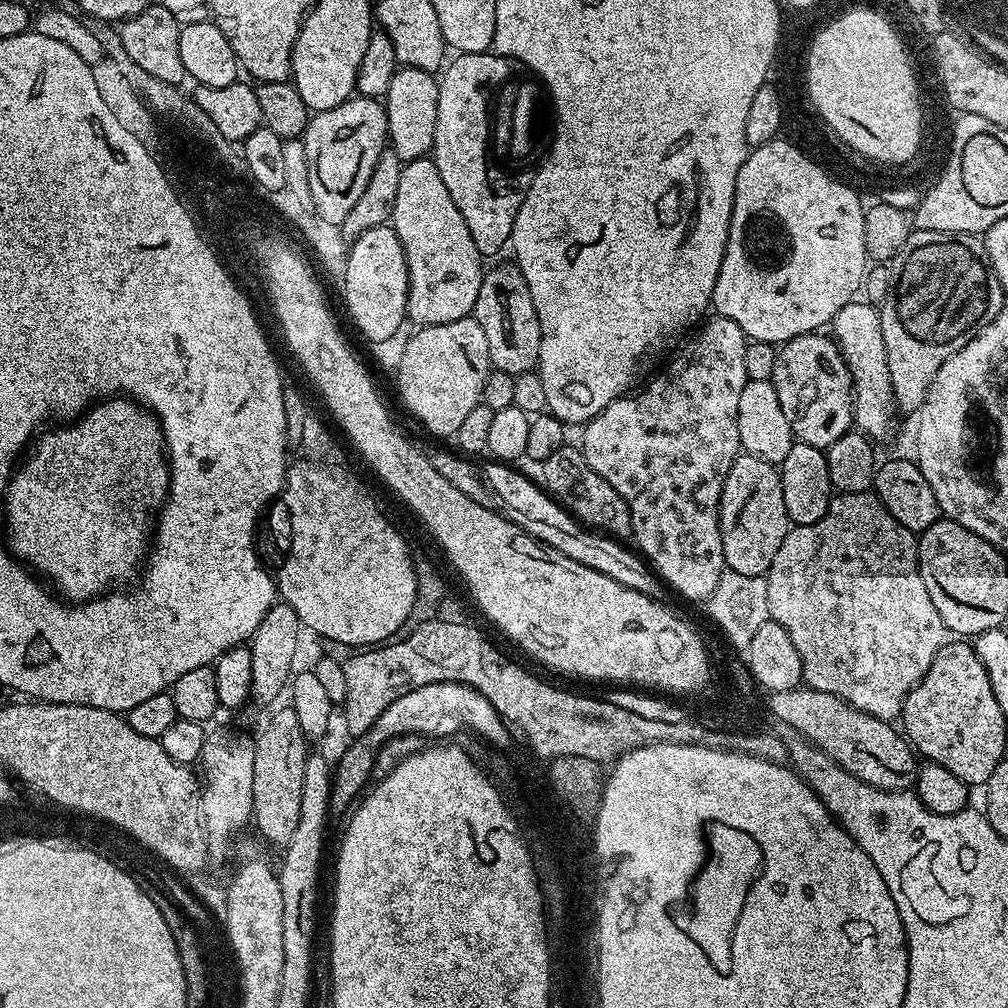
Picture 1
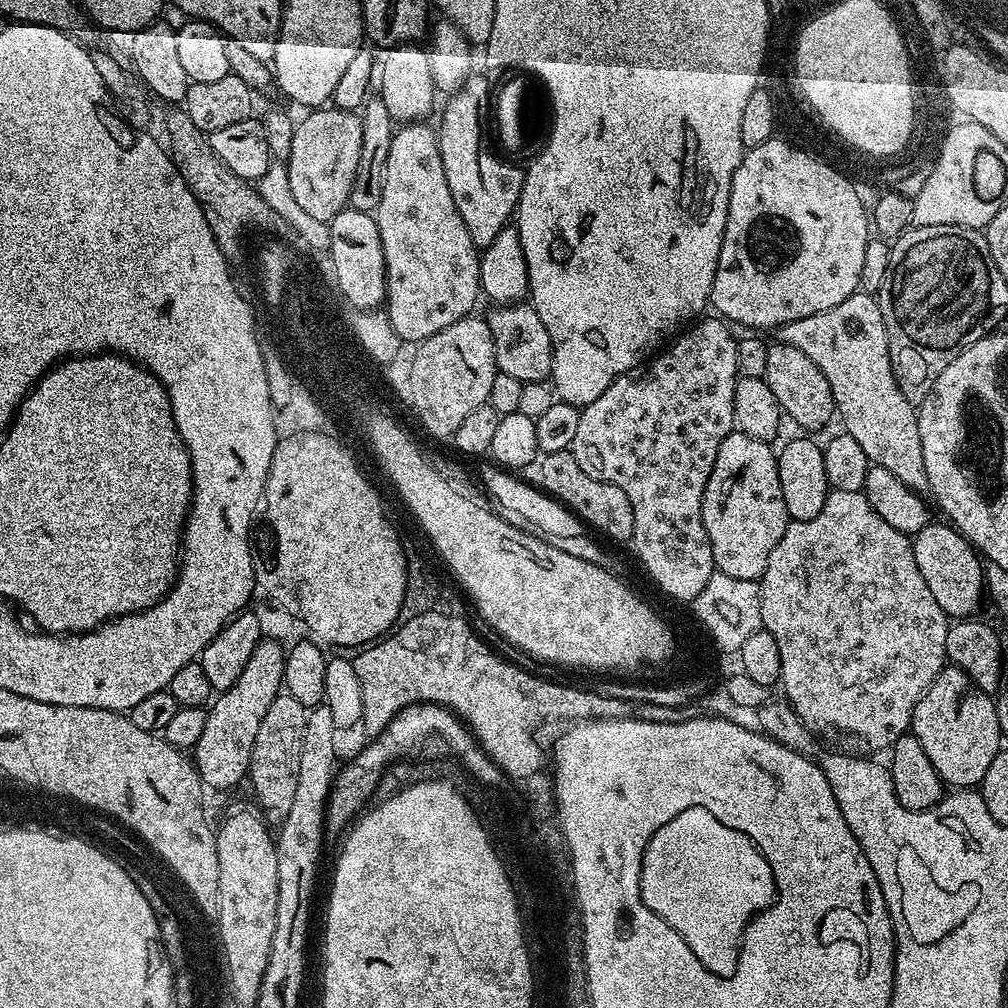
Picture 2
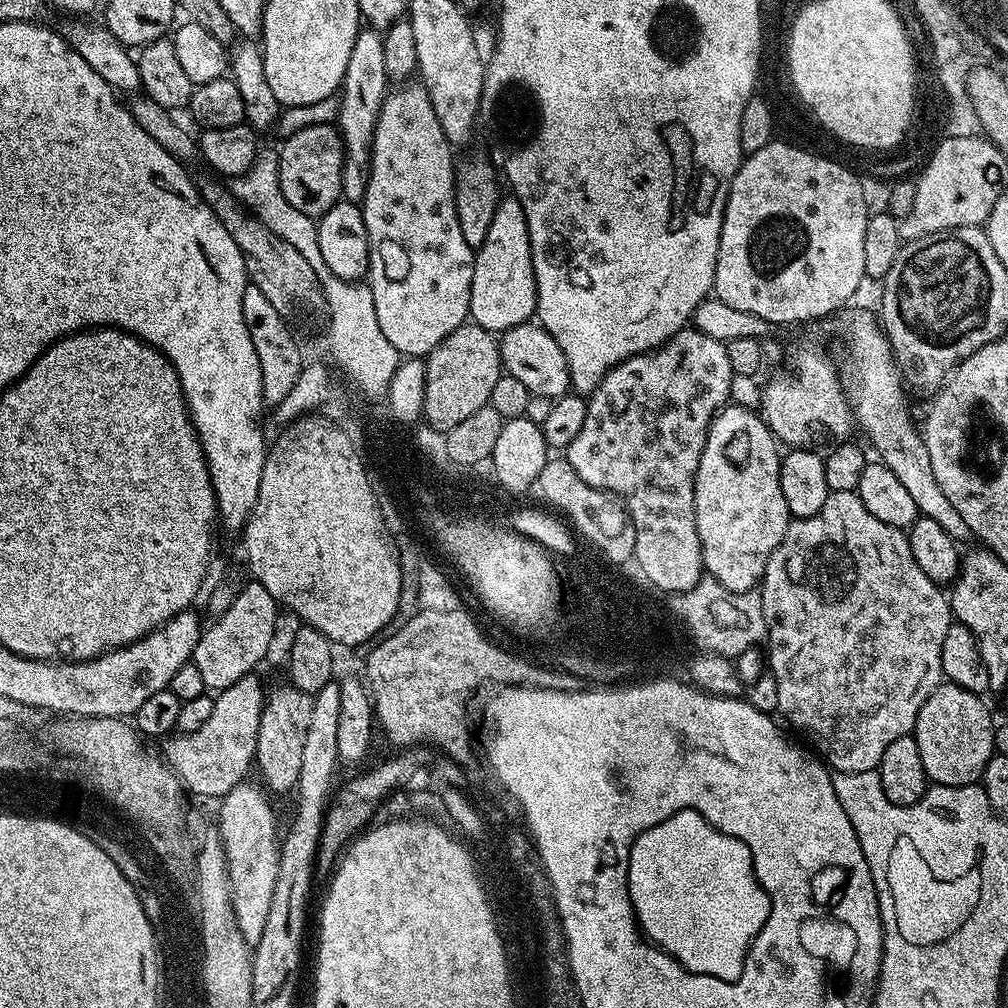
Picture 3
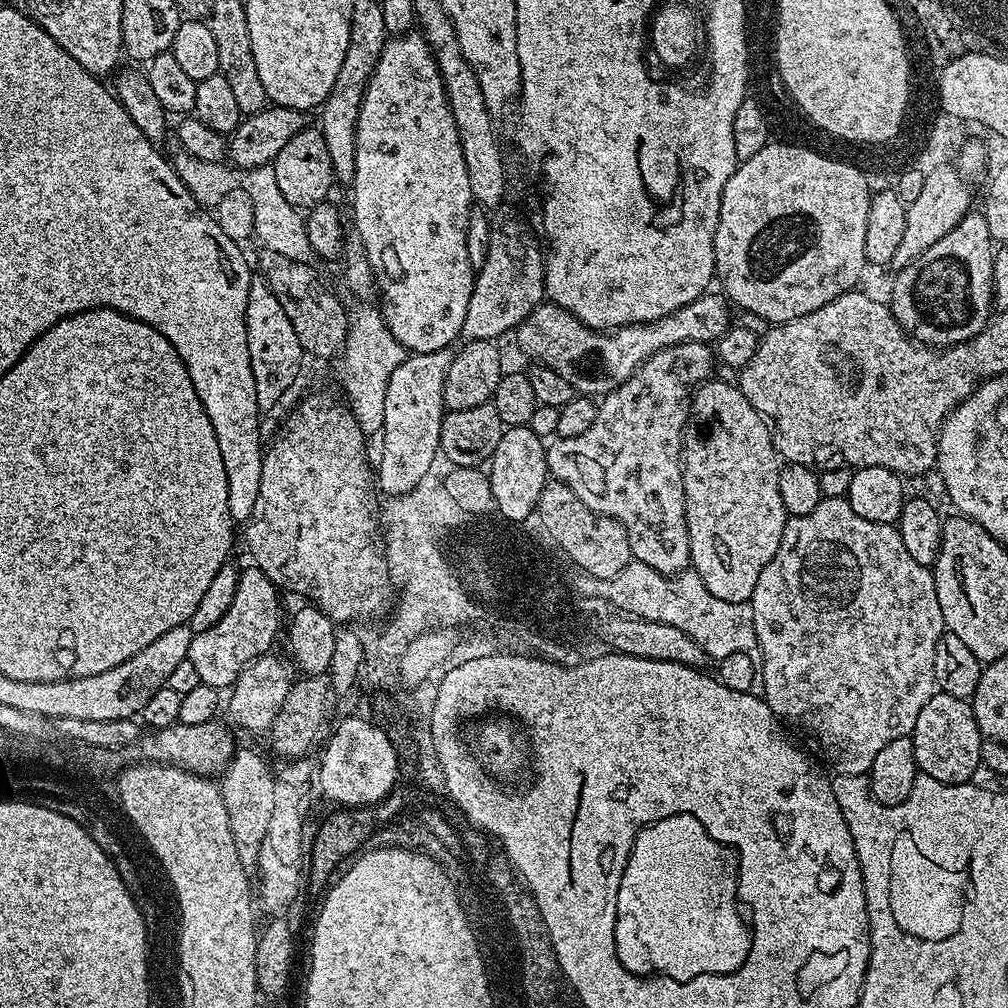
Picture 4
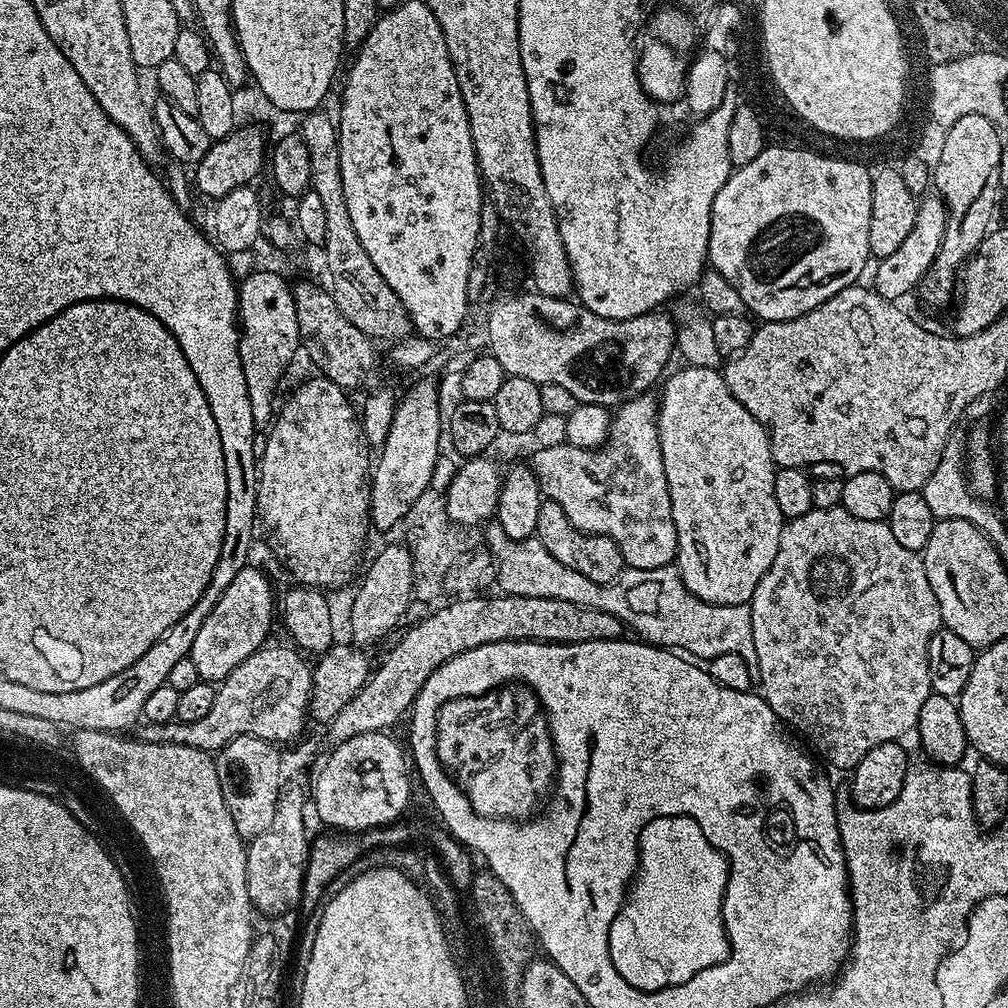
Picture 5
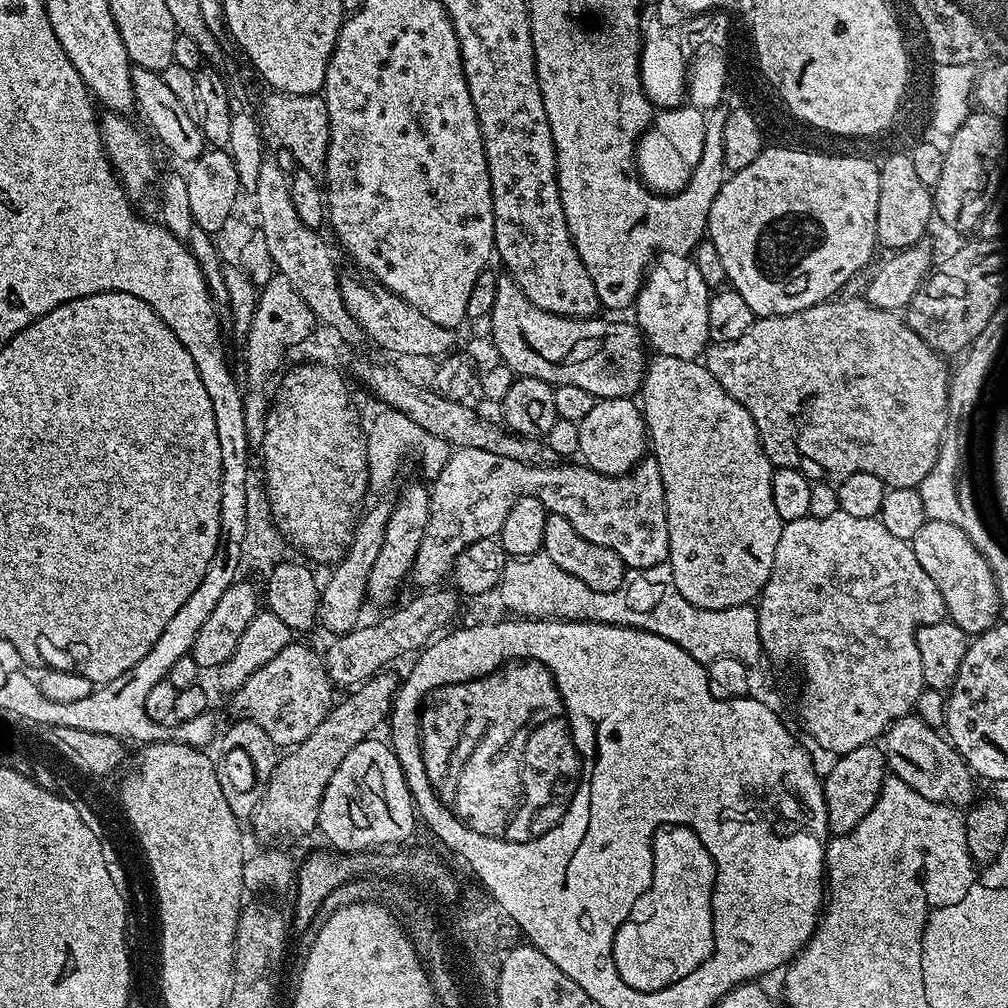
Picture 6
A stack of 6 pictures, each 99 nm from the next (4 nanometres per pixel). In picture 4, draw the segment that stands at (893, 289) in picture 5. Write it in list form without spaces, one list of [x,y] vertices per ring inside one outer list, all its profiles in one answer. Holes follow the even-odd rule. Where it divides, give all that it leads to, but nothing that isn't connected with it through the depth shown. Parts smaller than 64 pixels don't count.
[[[943,166],[925,175],[918,198],[914,198],[914,202],[907,205],[906,230],[898,250],[894,253],[891,263],[893,269],[906,267],[910,262],[914,262],[914,258],[934,246],[938,238],[946,238],[946,234],[950,234],[950,230],[954,230],[954,226],[958,226],[960,219],[973,207],[972,192],[964,185],[965,177],[955,167],[950,167]]]

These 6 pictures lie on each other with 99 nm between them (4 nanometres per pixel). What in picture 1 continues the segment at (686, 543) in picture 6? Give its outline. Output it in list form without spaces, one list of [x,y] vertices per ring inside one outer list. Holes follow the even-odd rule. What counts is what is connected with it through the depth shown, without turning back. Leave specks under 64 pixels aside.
[[[737,456],[730,474],[726,474],[720,495],[720,533],[724,567],[729,572],[747,576],[764,576],[782,538],[790,527],[786,498],[782,498],[782,482],[777,465],[760,457]]]

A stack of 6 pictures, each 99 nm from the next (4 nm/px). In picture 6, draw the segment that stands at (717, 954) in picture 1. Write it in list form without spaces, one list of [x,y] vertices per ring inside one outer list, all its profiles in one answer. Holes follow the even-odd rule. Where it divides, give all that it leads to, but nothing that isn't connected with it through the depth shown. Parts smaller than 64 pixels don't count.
[[[683,824],[661,825],[652,836],[652,876],[648,891],[652,914],[644,920],[633,919],[624,923],[612,943],[615,969],[628,986],[639,992],[657,992],[692,973],[710,956],[715,948],[715,916],[712,912],[715,881],[713,859],[692,828]]]

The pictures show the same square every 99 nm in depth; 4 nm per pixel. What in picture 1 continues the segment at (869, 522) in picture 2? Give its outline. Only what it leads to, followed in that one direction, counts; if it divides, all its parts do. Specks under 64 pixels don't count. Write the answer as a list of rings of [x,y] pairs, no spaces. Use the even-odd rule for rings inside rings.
[[[871,491],[833,495],[826,514],[818,518],[818,522],[789,527],[786,538],[782,538],[782,546],[778,546],[778,554],[774,554],[774,562],[770,562],[766,573],[766,606],[770,619],[778,622],[778,626],[782,626],[786,634],[790,634],[794,650],[798,650],[800,668],[804,671],[803,683],[819,692],[834,694],[846,701],[851,708],[862,710],[879,720],[892,722],[895,721],[895,716],[897,719],[903,713],[908,692],[922,679],[926,670],[930,670],[930,662],[946,643],[944,623],[938,610],[934,610],[934,602],[930,602],[926,582],[922,582],[917,533],[906,530],[906,526],[902,526],[902,522],[898,522]]]

